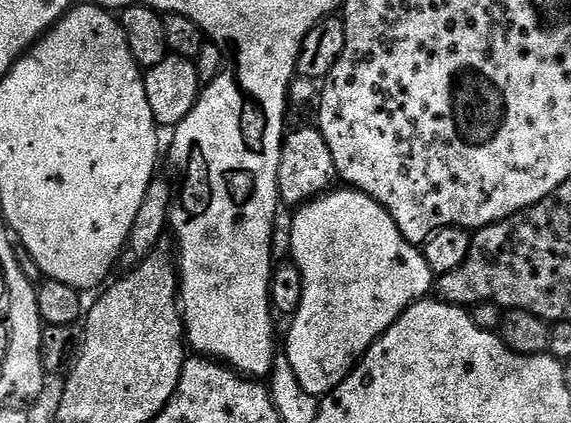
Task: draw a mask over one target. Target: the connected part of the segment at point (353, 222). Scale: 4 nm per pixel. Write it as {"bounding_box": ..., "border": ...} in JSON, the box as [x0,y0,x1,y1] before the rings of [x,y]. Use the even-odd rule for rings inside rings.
{"bounding_box":[283,186,434,398],"border":[[[347,186],[337,187],[335,190],[325,192],[322,196],[317,196],[314,200],[309,200],[306,204],[301,204],[295,209],[292,220],[292,233],[288,236],[288,244],[292,247],[291,263],[298,266],[298,270],[302,274],[302,302],[298,306],[296,315],[291,317],[288,328],[288,345],[283,345],[283,355],[287,356],[290,367],[294,370],[294,375],[303,390],[317,398],[323,398],[328,393],[333,392],[348,375],[351,374],[353,368],[358,363],[358,358],[367,352],[368,347],[376,341],[382,333],[390,330],[390,326],[394,326],[396,319],[404,313],[411,304],[415,304],[417,300],[425,299],[433,291],[434,277],[430,266],[426,262],[423,251],[417,245],[411,244],[398,230],[398,226],[394,222],[394,218],[390,218],[390,214],[385,208],[374,198],[370,198],[365,192],[359,191]]]}

